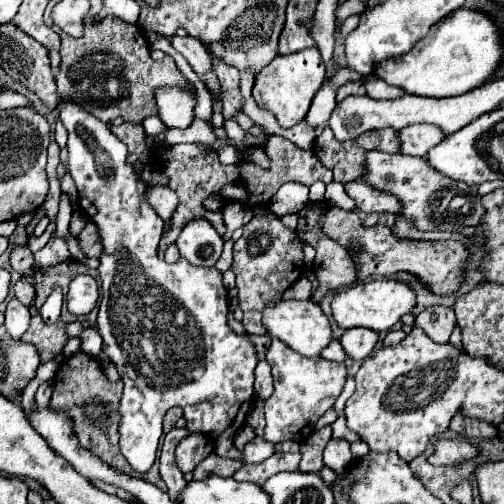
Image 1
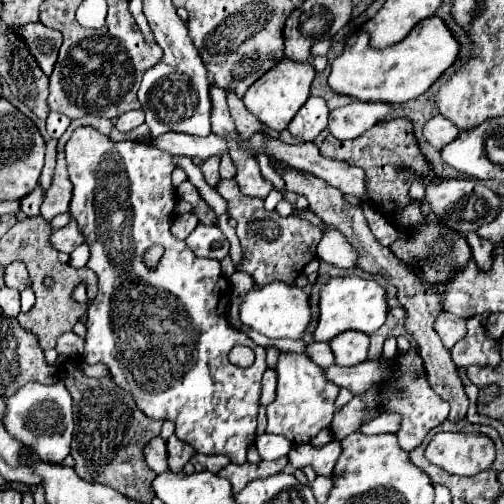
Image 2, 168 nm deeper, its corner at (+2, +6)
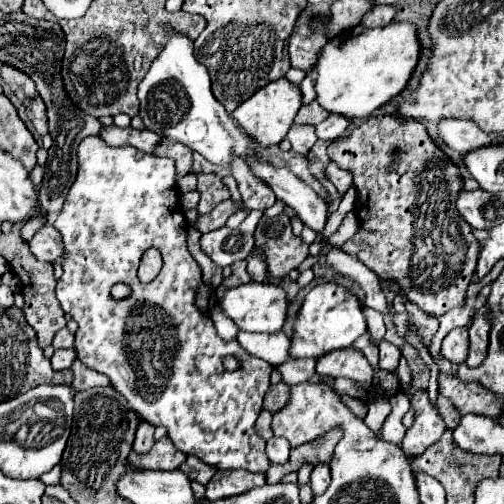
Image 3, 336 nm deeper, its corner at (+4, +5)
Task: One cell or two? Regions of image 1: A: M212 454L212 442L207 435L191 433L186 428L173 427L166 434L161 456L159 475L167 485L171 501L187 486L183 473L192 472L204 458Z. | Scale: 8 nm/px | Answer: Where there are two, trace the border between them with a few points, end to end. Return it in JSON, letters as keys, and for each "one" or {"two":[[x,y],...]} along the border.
{"A":{"two":[[192,433],[186,435],[173,451],[175,463],[182,473]]}}

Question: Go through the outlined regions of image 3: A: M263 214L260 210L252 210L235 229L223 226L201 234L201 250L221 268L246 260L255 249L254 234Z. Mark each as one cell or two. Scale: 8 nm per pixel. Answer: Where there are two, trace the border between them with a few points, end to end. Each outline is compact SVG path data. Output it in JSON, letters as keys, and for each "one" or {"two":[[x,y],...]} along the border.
{"A":"one"}

